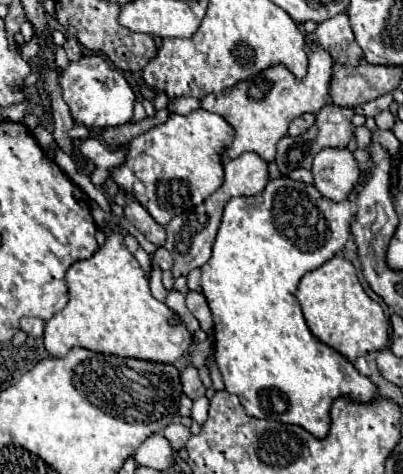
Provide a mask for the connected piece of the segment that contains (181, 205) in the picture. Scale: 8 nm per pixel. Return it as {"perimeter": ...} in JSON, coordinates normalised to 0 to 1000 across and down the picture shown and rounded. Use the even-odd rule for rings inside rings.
{"perimeter":[[[486,230],[471,243],[427,238],[402,264],[377,268],[372,276],[328,293],[318,331],[308,348],[278,361],[283,386],[333,407],[333,416],[367,441],[367,449],[397,470],[417,475],[427,458],[496,432],[511,416],[521,416],[556,382],[556,348],[551,327],[571,310],[581,293],[581,268],[546,247],[541,238],[521,238],[511,230]],[[347,327],[377,327],[382,340],[402,352],[402,365],[387,382],[357,386],[333,369],[333,335]]]}

